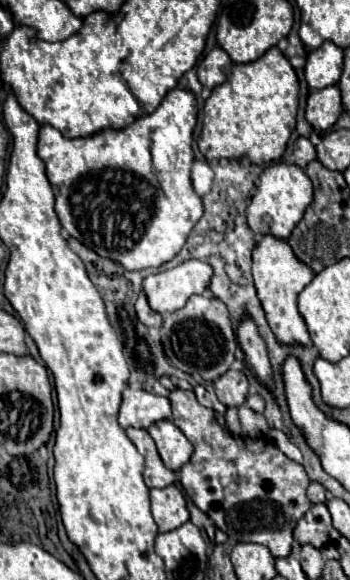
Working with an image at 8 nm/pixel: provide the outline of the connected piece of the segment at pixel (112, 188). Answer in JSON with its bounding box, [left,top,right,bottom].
[37,87,203,271]

